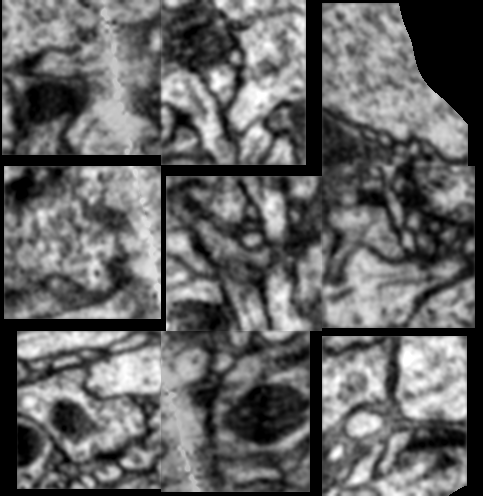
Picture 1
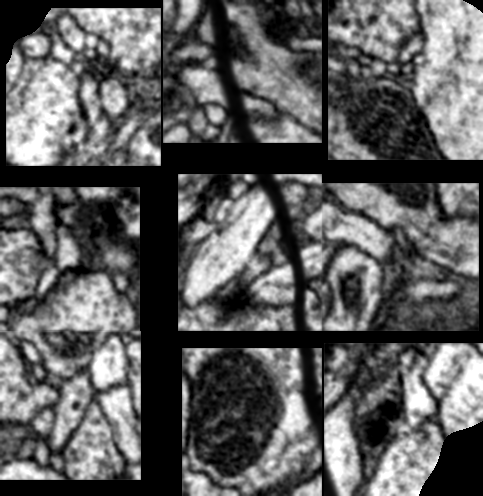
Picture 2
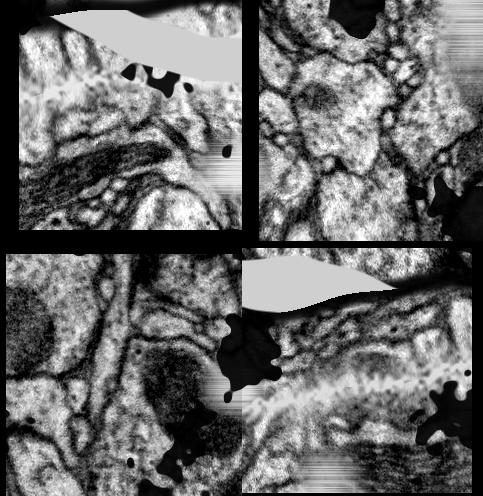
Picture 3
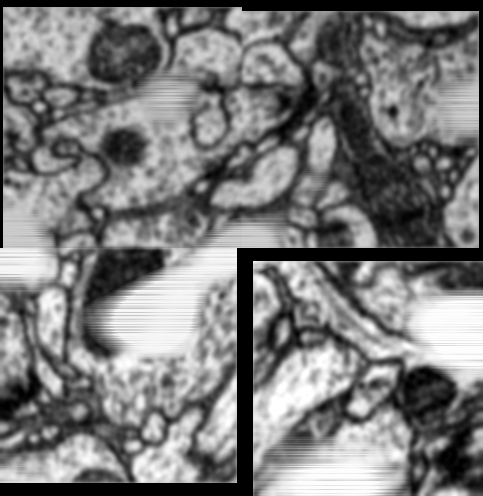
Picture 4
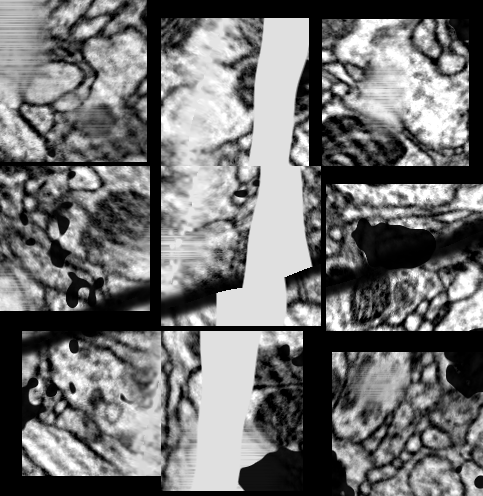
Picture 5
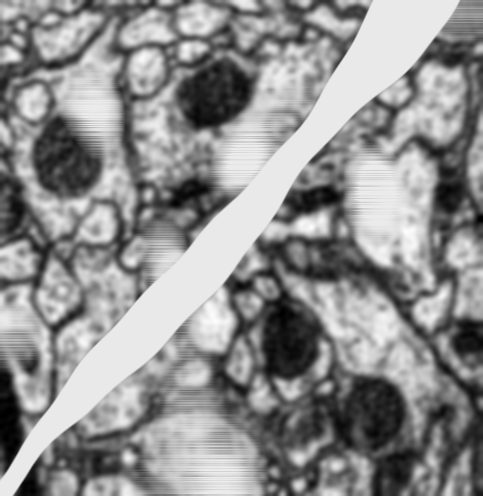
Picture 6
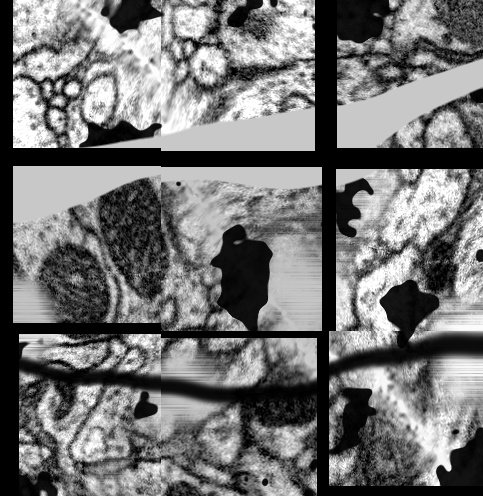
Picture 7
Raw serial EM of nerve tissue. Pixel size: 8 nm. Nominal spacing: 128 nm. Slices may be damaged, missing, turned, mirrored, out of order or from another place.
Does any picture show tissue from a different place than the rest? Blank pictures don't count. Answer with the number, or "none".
5

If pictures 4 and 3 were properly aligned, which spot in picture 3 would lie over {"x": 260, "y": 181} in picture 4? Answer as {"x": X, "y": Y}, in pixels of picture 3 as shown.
{"x": 43, "y": 58}

